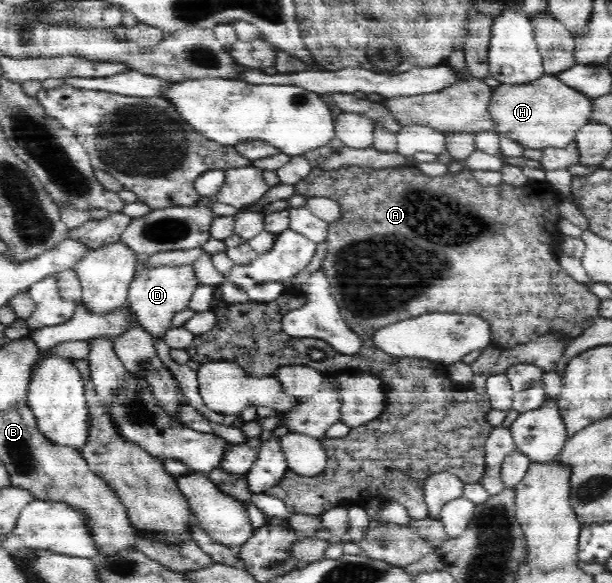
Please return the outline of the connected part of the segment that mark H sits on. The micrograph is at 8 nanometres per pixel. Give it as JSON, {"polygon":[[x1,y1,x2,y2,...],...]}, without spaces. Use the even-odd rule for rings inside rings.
{"polygon":[[545,73,527,84,500,84,493,91,488,113,492,118,493,129,500,137,517,141,525,149,558,149,570,145,575,140,577,131,591,121,592,100,593,98,563,84,556,75]]}

